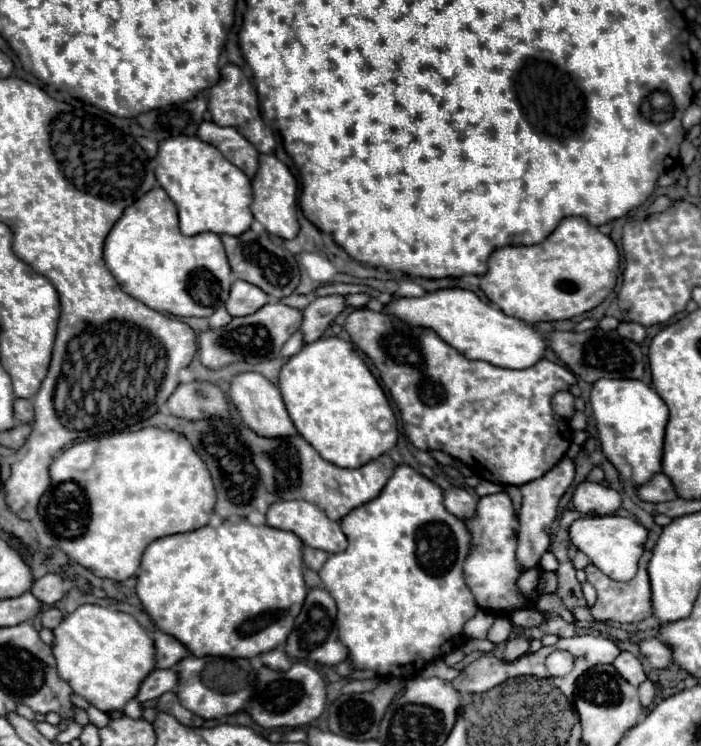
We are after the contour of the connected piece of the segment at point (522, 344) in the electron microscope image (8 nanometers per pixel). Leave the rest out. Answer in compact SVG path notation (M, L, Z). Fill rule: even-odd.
M442 288L420 298L392 298L384 310L410 326L434 330L466 358L484 360L500 368L530 368L546 350L546 338L538 330L514 316L506 316L498 306L484 302L474 292L462 288Z

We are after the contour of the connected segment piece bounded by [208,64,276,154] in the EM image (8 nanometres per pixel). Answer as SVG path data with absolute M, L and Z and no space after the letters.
M226 64L220 70L220 82L210 88L210 98L208 98L208 110L212 112L212 120L218 126L232 126L254 144L254 148L262 154L272 154L276 148L276 138L272 134L272 128L264 124L262 114L260 114L260 104L258 104L258 94L254 84L248 80L248 76L238 68L236 64Z

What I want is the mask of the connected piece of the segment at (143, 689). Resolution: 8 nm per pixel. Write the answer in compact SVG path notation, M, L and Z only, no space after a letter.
M152 670L146 680L140 684L136 700L138 702L152 702L156 698L160 698L166 692L172 692L176 688L178 676L174 670Z

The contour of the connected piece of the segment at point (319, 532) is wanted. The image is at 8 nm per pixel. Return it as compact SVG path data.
M280 500L266 512L266 524L294 532L306 546L328 554L344 552L348 542L338 522L332 522L318 506L306 500Z

